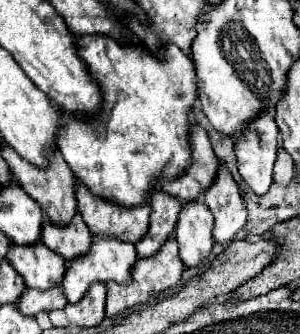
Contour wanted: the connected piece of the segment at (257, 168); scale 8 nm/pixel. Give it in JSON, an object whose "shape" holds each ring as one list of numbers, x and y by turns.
{"shape":[[260,112,236,136,234,154,238,172,256,194,266,194,272,184,272,168,278,150,278,126,270,112]]}

